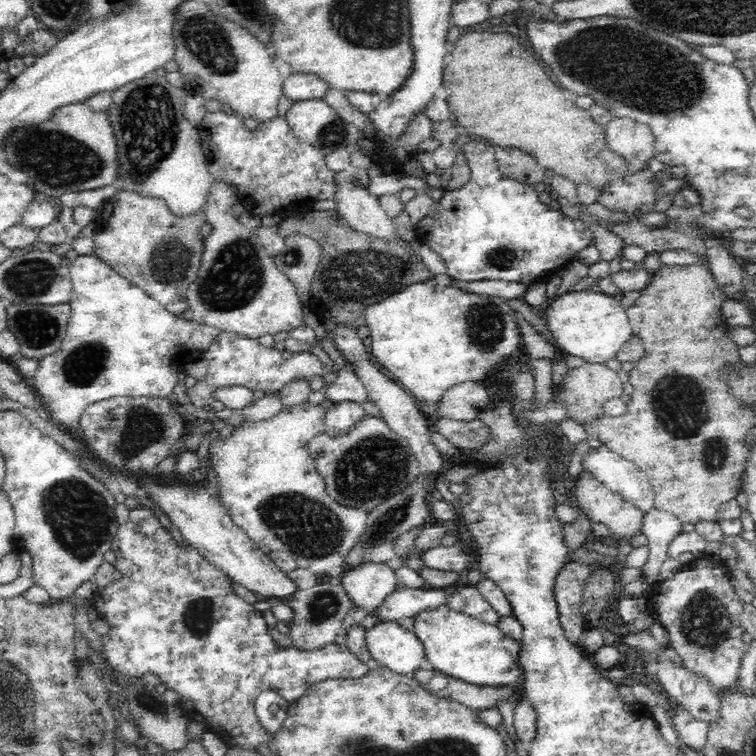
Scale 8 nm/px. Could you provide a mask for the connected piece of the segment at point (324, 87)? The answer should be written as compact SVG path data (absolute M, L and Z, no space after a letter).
M304 72L290 74L283 84L283 94L294 102L306 99L322 100L329 90L329 82L324 78Z

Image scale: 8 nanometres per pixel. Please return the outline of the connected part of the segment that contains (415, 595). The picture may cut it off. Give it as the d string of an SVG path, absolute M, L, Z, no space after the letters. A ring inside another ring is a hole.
M404 588L392 593L385 600L384 605L371 615L380 618L380 622L415 617L427 608L435 609L442 606L446 603L445 598L444 589Z

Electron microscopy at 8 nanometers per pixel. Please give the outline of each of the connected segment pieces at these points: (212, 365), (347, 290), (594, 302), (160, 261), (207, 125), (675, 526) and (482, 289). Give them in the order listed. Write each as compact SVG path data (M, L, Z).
M225 331L219 332L218 337L203 355L203 359L207 362L207 374L198 379L192 388L188 388L186 394L190 396L190 402L196 408L211 406L212 411L225 408L215 397L218 390L224 387L244 386L252 391L264 391L266 394L278 393L293 379L310 377L312 380L313 377L320 378L329 372L316 354L274 350L273 347L262 346L258 339L241 338L240 335Z
M335 208L312 210L307 213L279 220L280 236L303 234L320 243L322 256L316 269L311 296L307 303L310 311L333 333L338 326L357 330L366 323L366 308L396 294L405 286L426 282L434 278L432 270L424 265L422 258L412 250L408 241L394 238L378 238L350 226Z
M597 289L572 291L549 300L543 310L546 325L563 355L578 356L586 362L603 364L614 361L622 346L633 336L629 317L619 296L610 296Z
M117 190L103 202L99 215L95 220L96 234L93 238L93 254L111 266L120 276L127 278L134 286L138 286L169 311L180 315L190 310L187 290L189 284L196 280L201 258L204 252L204 239L200 235L200 226L206 222L205 205L190 214L174 214L163 198L141 191Z
M210 112L206 114L206 117L202 119L198 129L201 133L203 147L205 149L205 156L208 158L208 161L211 163L208 172L213 176L213 178L219 178L219 180L225 180L230 184L233 184L237 190L238 200L245 204L245 210L249 211L252 215L257 217L262 217L263 215L268 215L269 213L280 212L285 206L294 205L296 203L302 203L306 200L330 200L334 198L334 181L331 179L334 178L335 172L330 170L330 167L326 164L325 154L322 154L321 150L318 150L317 147L312 146L308 142L301 141L288 125L288 121L284 117L277 116L272 120L266 120L266 122L259 122L258 127L254 130L244 127L244 117L238 115L237 113L232 112L232 114L226 114L226 112Z
M655 506L643 516L641 532L646 536L649 546L649 557L642 567L648 586L662 581L660 568L668 557L668 547L680 533L683 522L669 510L660 510Z
M555 271L543 277L534 278L528 284L525 282L506 282L505 280L479 280L476 282L459 281L459 286L461 286L461 290L468 290L474 294L482 294L486 297L500 297L506 300L513 298L523 299L526 291L532 285L545 286L553 273Z

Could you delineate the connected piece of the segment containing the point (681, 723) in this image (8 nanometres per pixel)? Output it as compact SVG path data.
M684 710L677 711L672 720L680 742L698 753L702 752L708 738L709 724Z

